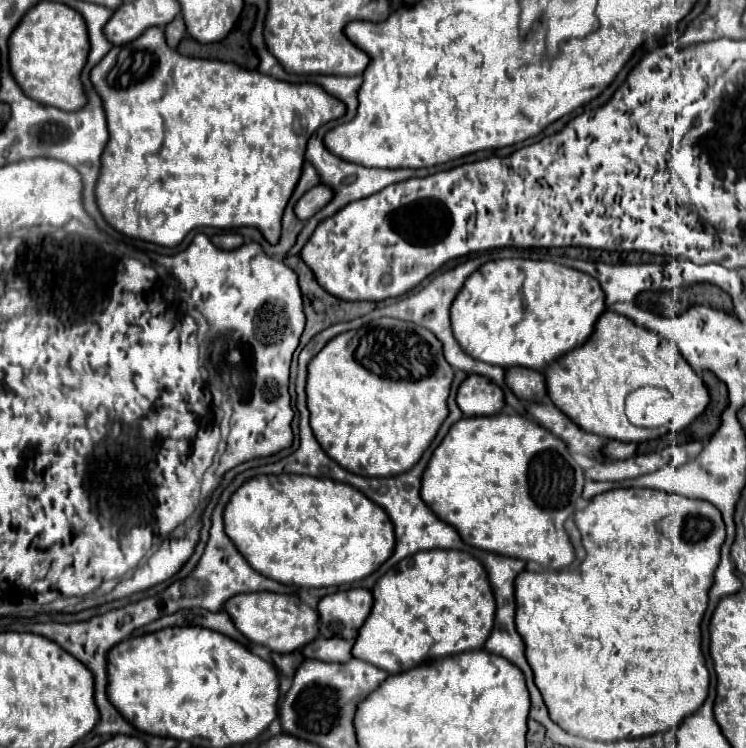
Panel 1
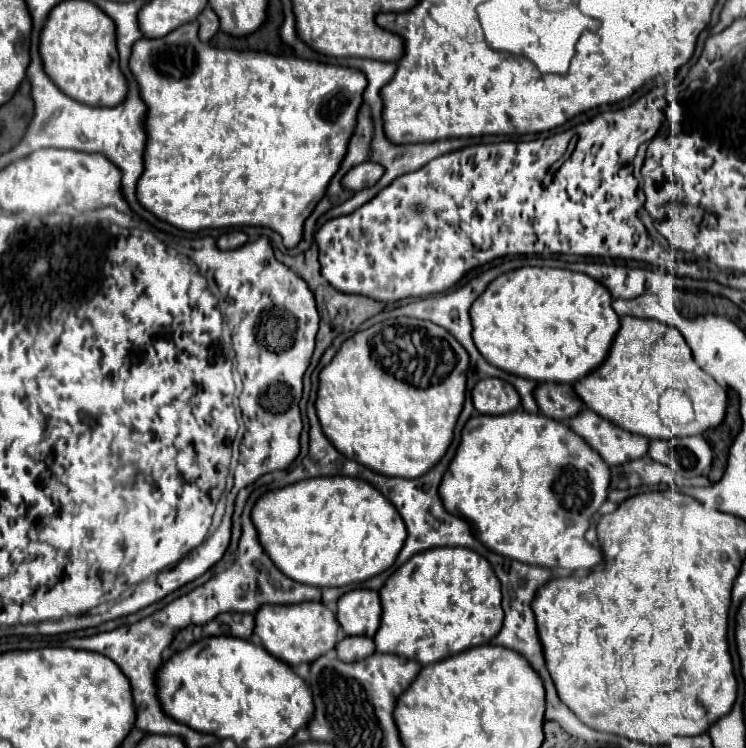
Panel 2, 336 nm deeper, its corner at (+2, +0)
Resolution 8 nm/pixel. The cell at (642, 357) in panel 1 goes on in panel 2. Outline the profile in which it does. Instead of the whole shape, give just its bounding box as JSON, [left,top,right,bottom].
[574,316,728,440]

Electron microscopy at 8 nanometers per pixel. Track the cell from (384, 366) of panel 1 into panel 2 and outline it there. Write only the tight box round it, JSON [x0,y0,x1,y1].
[316,318,470,478]

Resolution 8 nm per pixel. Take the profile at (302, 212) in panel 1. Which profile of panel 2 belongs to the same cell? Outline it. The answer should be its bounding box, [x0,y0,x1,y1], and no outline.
[342,162,384,192]

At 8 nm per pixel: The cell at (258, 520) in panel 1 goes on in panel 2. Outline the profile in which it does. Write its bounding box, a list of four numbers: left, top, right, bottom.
[252,476,406,588]

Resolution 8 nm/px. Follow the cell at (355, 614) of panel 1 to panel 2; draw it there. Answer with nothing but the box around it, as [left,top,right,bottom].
[338,590,380,636]

